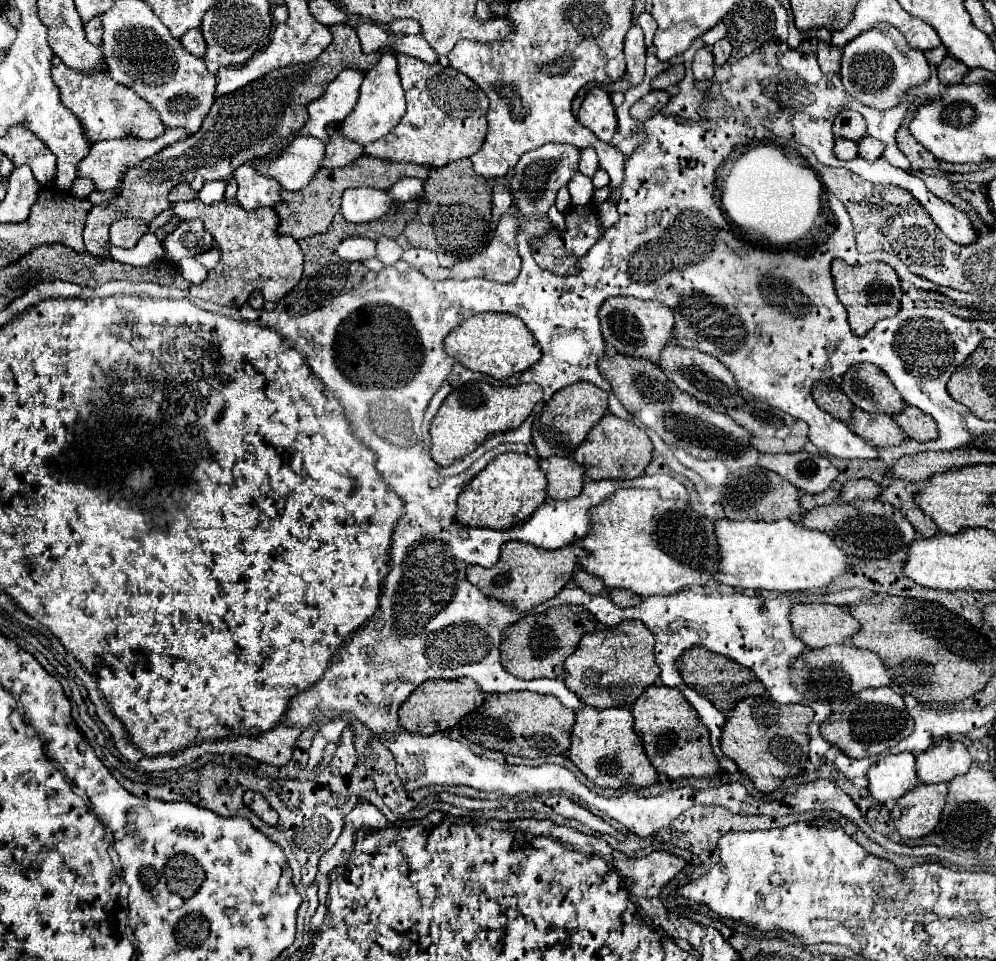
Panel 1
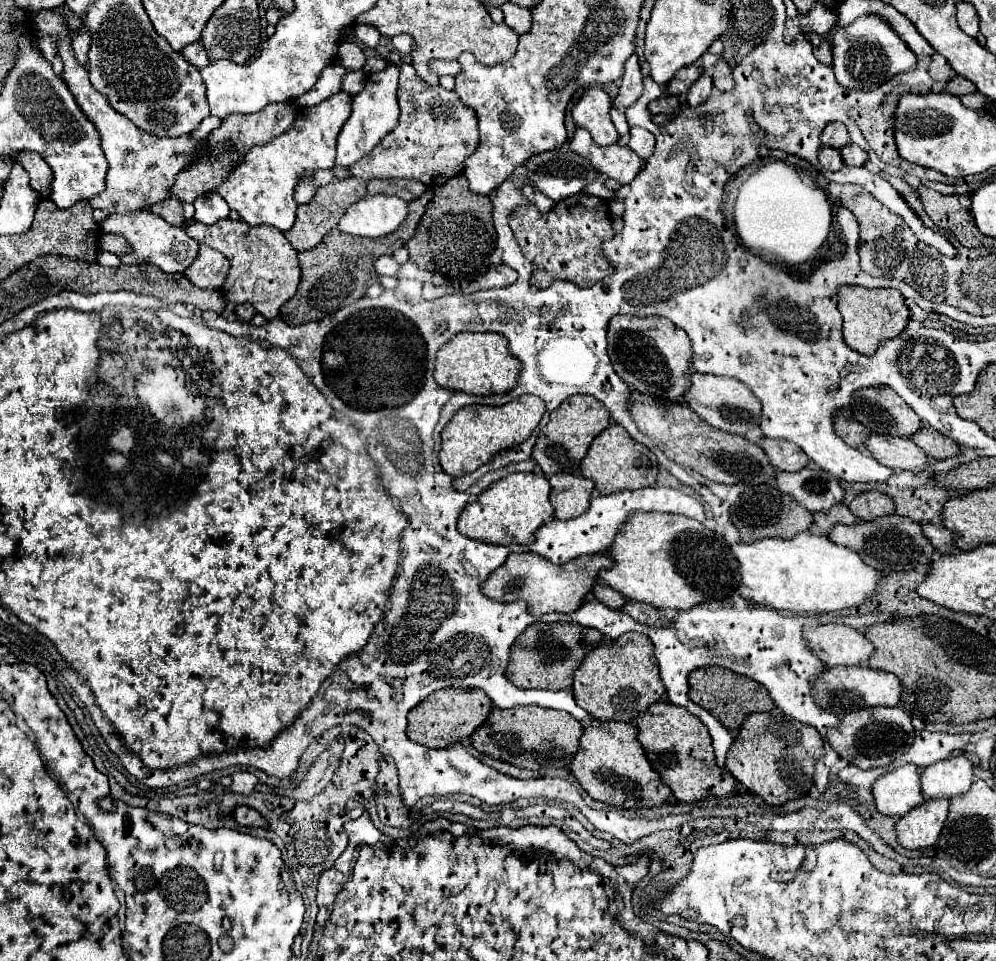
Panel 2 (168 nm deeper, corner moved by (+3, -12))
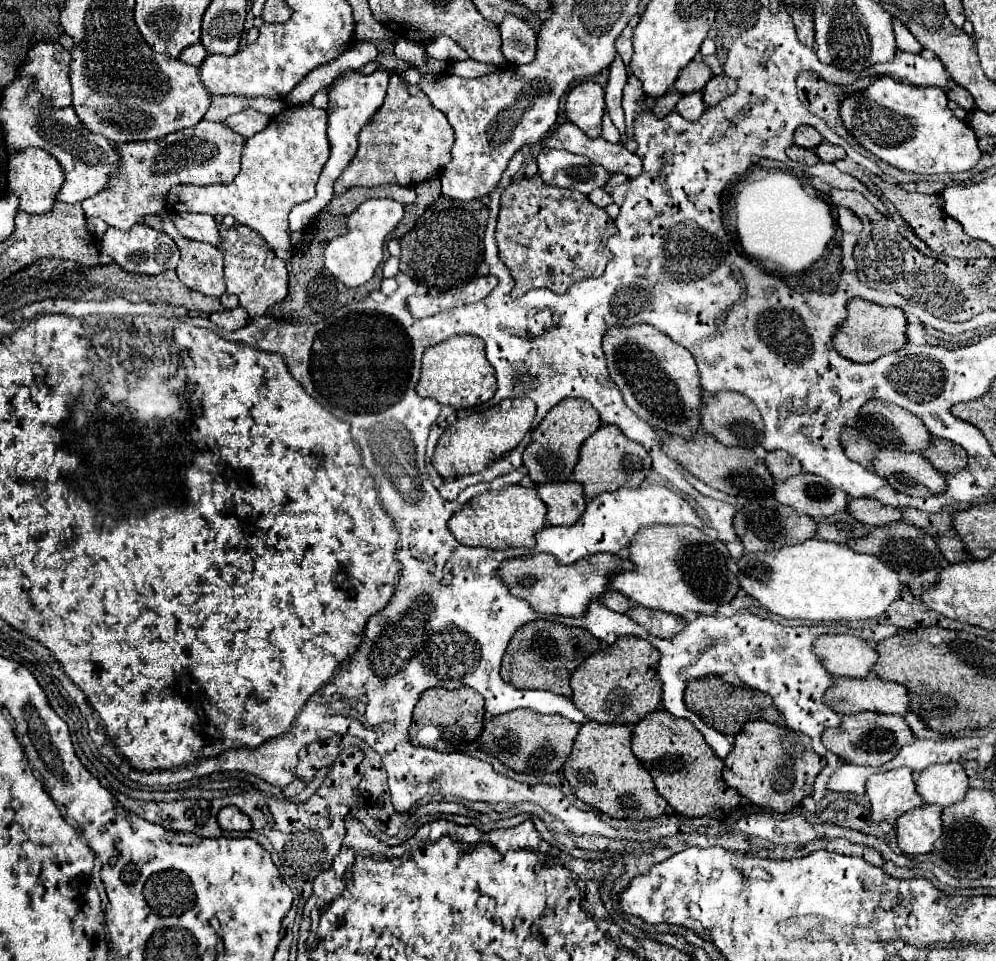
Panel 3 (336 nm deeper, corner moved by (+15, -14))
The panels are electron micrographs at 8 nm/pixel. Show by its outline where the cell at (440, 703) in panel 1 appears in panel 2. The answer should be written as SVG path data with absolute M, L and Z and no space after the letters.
M436 690L408 714L408 738L412 742L424 744L426 748L446 748L468 738L480 724L484 724L490 710L492 702L484 690Z

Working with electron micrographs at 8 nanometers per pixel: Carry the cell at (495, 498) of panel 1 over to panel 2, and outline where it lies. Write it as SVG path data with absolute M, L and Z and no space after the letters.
M508 474L486 488L476 502L468 504L458 518L458 532L488 544L532 544L536 530L554 516L550 504L550 484L544 476L536 474Z

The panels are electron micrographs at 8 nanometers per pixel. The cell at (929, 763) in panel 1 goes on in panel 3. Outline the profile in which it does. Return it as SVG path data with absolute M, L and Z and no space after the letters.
M958 762L932 764L916 774L916 790L924 804L950 806L964 798L968 776Z

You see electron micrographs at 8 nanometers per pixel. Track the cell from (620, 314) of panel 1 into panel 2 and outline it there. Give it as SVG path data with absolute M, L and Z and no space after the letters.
M614 316L608 324L608 354L616 374L636 392L658 396L670 402L684 404L684 394L690 388L686 376L692 372L692 342L688 334L676 328L670 320L650 316Z

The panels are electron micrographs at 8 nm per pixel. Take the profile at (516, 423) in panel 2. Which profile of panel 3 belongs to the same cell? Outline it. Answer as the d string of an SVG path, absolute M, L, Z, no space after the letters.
M510 398L492 406L490 410L476 412L472 416L456 420L444 430L444 434L436 444L436 450L432 456L434 470L442 478L456 478L456 476L482 472L488 466L488 462L502 458L522 442L522 438L532 426L534 414L536 414L536 404L532 400Z

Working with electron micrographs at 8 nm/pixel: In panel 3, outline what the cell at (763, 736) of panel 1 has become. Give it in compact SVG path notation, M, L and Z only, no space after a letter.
M754 720L746 722L736 736L734 748L724 760L722 778L752 804L772 808L776 812L790 812L802 802L802 798L812 794L814 778L824 766L824 758L812 750L810 738L806 734L786 726Z

